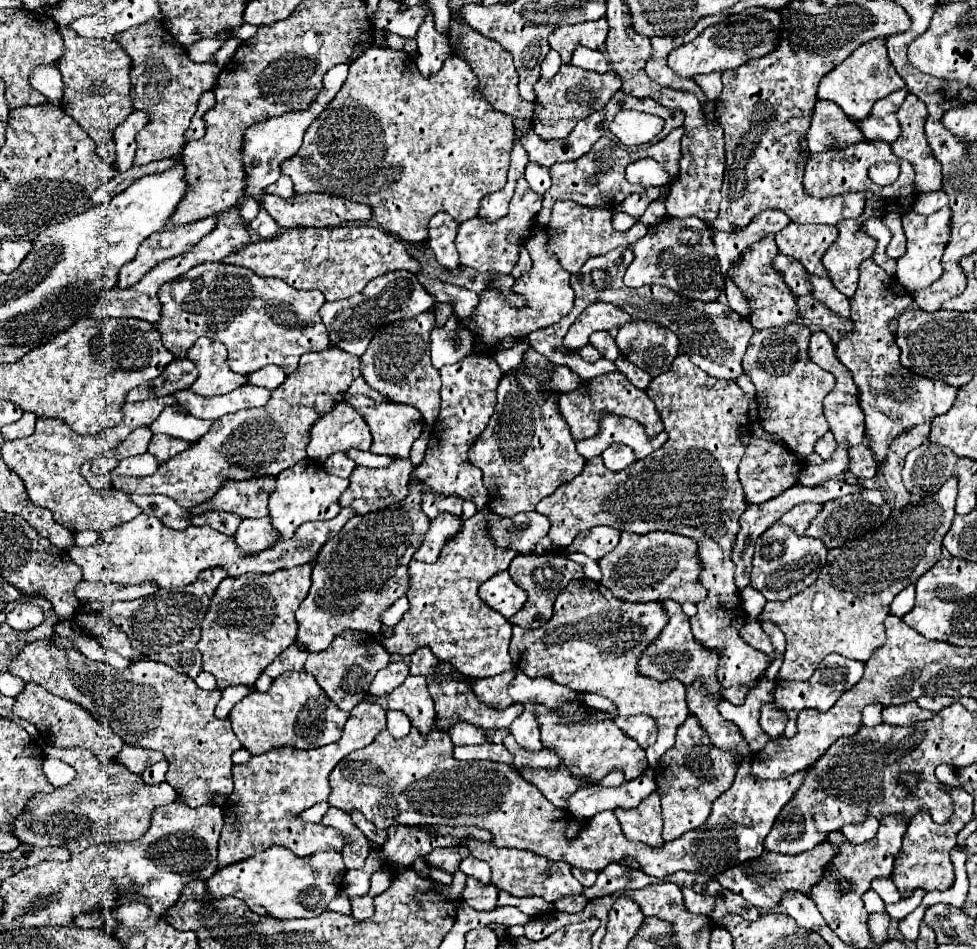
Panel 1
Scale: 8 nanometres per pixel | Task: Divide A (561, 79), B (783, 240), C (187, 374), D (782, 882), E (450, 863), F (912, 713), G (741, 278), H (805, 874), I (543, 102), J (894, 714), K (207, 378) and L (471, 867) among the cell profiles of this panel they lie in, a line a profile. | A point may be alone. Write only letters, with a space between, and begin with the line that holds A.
A I
B
C
D H
E
F J
G
K
L

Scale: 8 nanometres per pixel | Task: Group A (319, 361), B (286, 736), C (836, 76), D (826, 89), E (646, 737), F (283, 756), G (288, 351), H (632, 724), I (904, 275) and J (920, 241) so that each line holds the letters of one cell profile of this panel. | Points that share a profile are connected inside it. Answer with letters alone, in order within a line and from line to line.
A
B
C D
E H
F
G
I J

